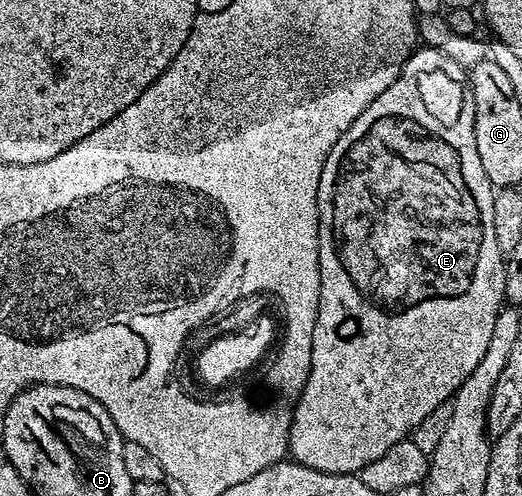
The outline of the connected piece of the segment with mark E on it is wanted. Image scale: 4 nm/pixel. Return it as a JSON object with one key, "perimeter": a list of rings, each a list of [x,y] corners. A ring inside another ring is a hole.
{"perimeter":[[[416,48],[403,64],[397,79],[393,79],[393,83],[385,87],[385,91],[381,91],[381,95],[377,95],[377,99],[373,99],[373,103],[369,103],[357,119],[353,119],[353,127],[337,139],[321,171],[321,183],[317,187],[321,295],[317,323],[313,327],[313,359],[309,379],[291,416],[287,444],[290,460],[322,473],[358,474],[365,463],[373,463],[373,459],[385,455],[393,443],[408,440],[417,423],[431,414],[439,400],[454,397],[457,387],[469,379],[469,374],[485,356],[485,347],[489,347],[489,339],[493,335],[493,323],[497,323],[497,315],[505,305],[505,255],[497,251],[497,239],[493,235],[495,195],[489,175],[485,175],[485,167],[481,167],[481,155],[477,155],[475,104],[469,88],[468,70],[453,63],[453,59],[441,51]]]}

